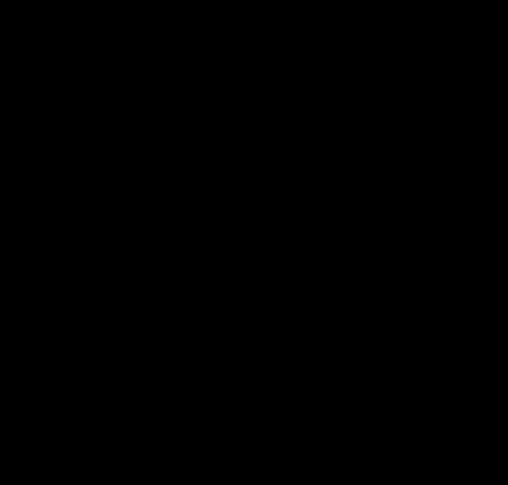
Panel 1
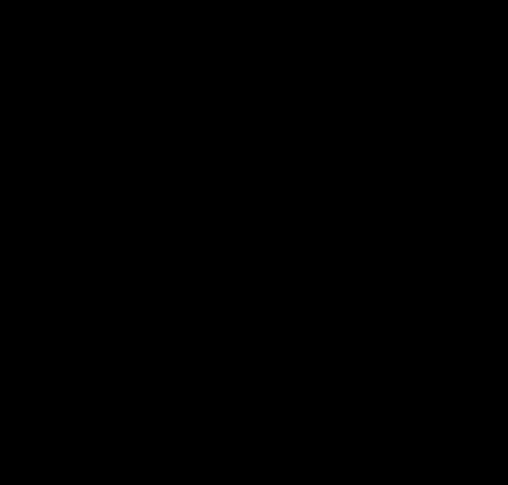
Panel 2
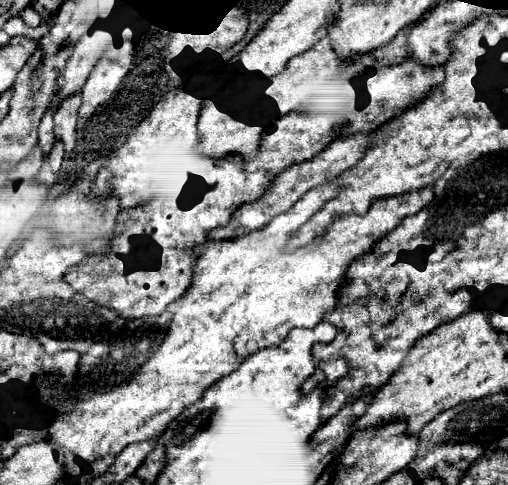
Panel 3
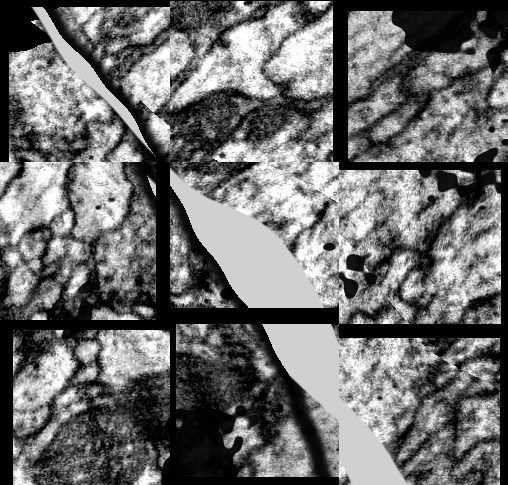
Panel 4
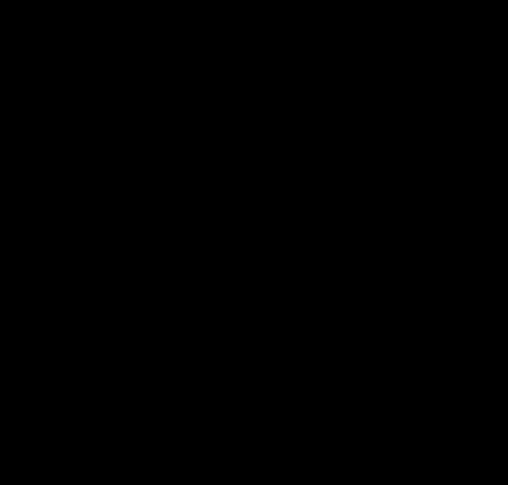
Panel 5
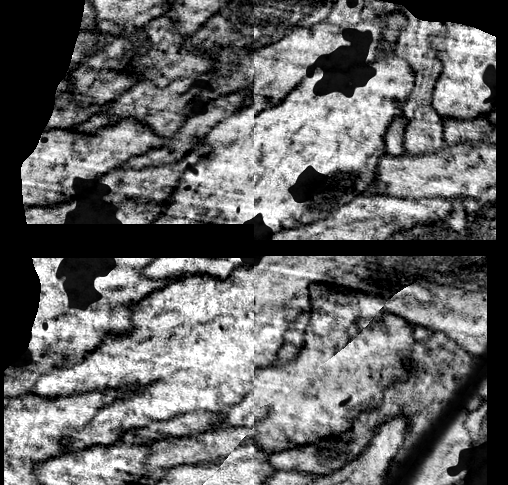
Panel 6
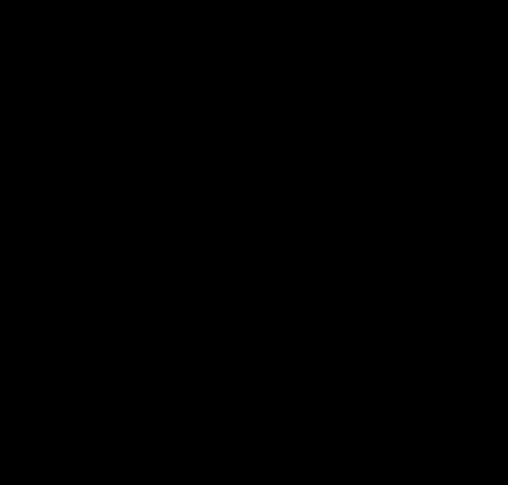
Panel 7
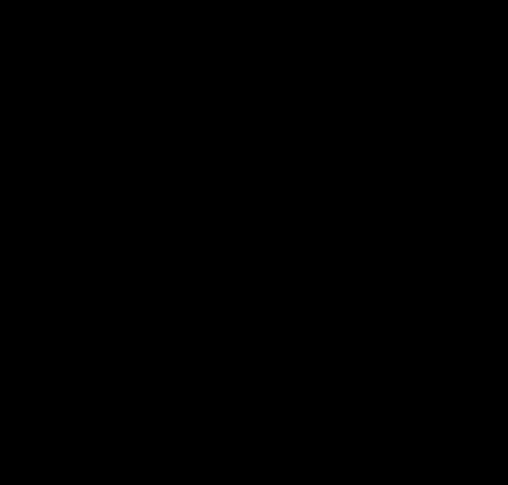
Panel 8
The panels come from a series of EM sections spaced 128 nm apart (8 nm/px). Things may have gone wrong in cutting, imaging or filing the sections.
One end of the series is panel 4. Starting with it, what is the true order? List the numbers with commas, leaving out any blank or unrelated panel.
4, 6, 3

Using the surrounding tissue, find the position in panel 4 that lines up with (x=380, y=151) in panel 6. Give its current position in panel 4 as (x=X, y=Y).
(x=245, y=467)

